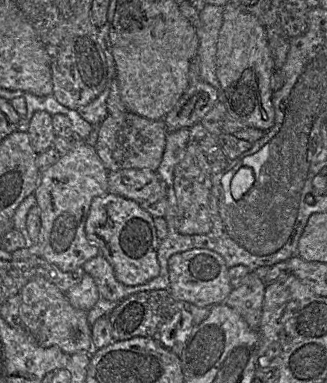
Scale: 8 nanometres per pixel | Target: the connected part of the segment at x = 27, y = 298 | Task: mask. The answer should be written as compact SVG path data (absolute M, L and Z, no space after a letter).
M34 277L20 290L22 326L43 348L58 347L65 354L92 353L91 325L87 312L74 308L66 294L43 277Z

